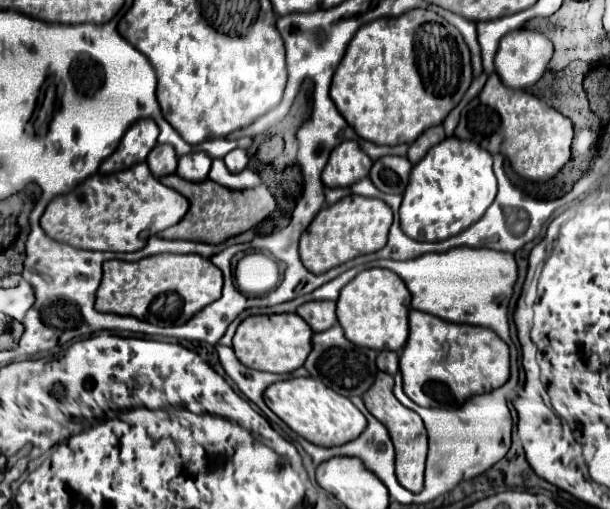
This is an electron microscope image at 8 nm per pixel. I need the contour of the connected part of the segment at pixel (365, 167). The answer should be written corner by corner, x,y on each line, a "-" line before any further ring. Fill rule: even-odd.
344,141
332,151
328,165
322,171
326,187
348,187
368,175
372,159
360,149
356,141

